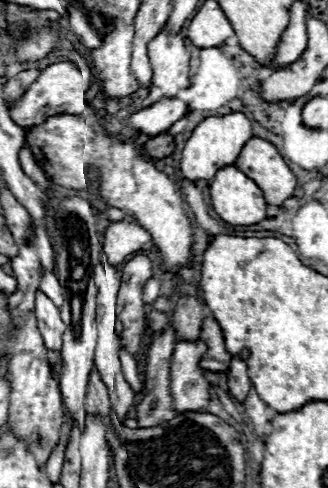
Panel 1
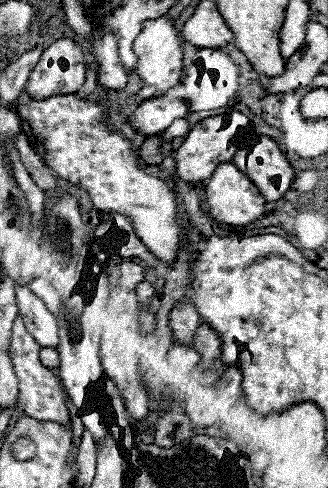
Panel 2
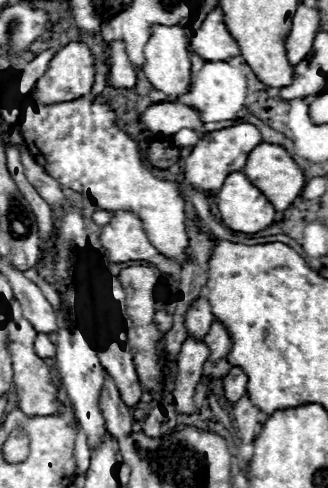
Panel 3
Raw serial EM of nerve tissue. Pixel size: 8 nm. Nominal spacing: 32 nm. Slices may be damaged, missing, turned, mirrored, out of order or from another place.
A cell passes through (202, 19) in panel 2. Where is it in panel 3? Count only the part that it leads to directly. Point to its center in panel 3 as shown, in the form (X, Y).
(214, 43)

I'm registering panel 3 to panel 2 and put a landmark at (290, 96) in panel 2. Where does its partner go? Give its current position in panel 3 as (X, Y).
(298, 105)

